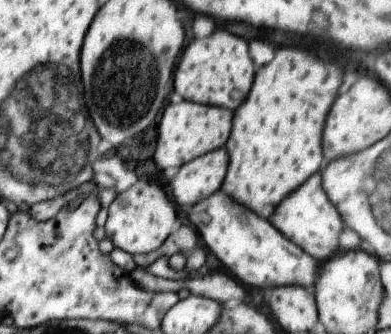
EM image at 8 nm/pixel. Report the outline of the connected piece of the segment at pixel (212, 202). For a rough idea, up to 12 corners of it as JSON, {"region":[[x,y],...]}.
{"region":[[222,193],[192,205],[200,245],[242,285],[308,287],[320,263]]}

